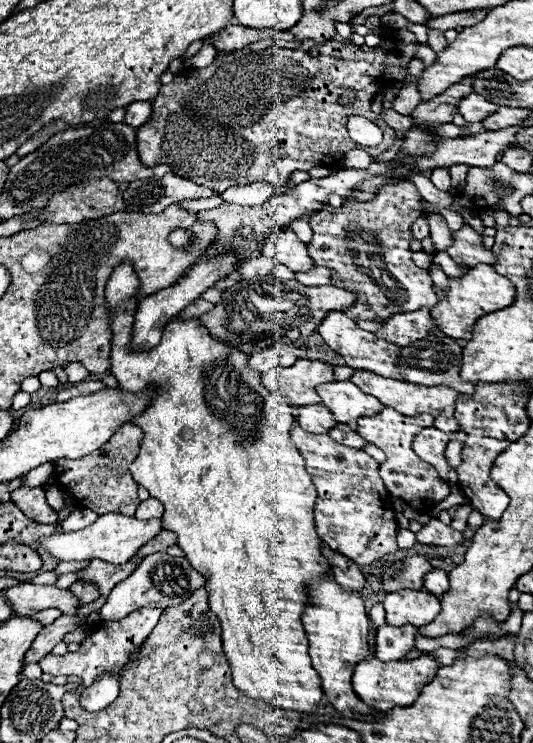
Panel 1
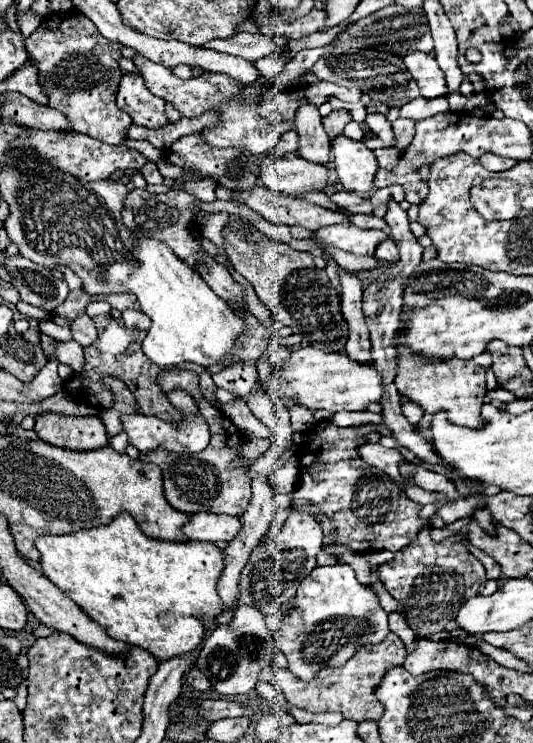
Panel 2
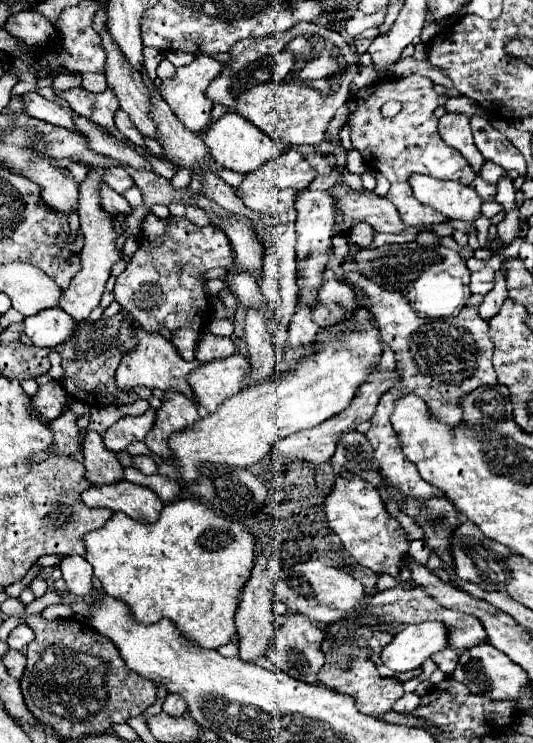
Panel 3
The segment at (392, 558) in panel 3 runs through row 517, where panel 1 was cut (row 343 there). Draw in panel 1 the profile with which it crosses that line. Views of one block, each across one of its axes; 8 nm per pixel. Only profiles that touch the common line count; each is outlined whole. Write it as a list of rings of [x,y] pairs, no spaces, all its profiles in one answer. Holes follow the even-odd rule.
[[[334,310],[334,312],[326,314],[326,318],[318,326],[318,334],[322,336],[322,340],[334,352],[338,352],[346,360],[346,366],[370,370],[370,372],[386,376],[386,378],[400,378],[400,374],[396,370],[396,360],[398,360],[398,354],[400,354],[400,346],[394,346],[394,344],[390,344],[382,338],[376,338],[372,332],[366,332],[366,330],[358,328],[356,322],[348,316],[344,316],[342,312]]]

